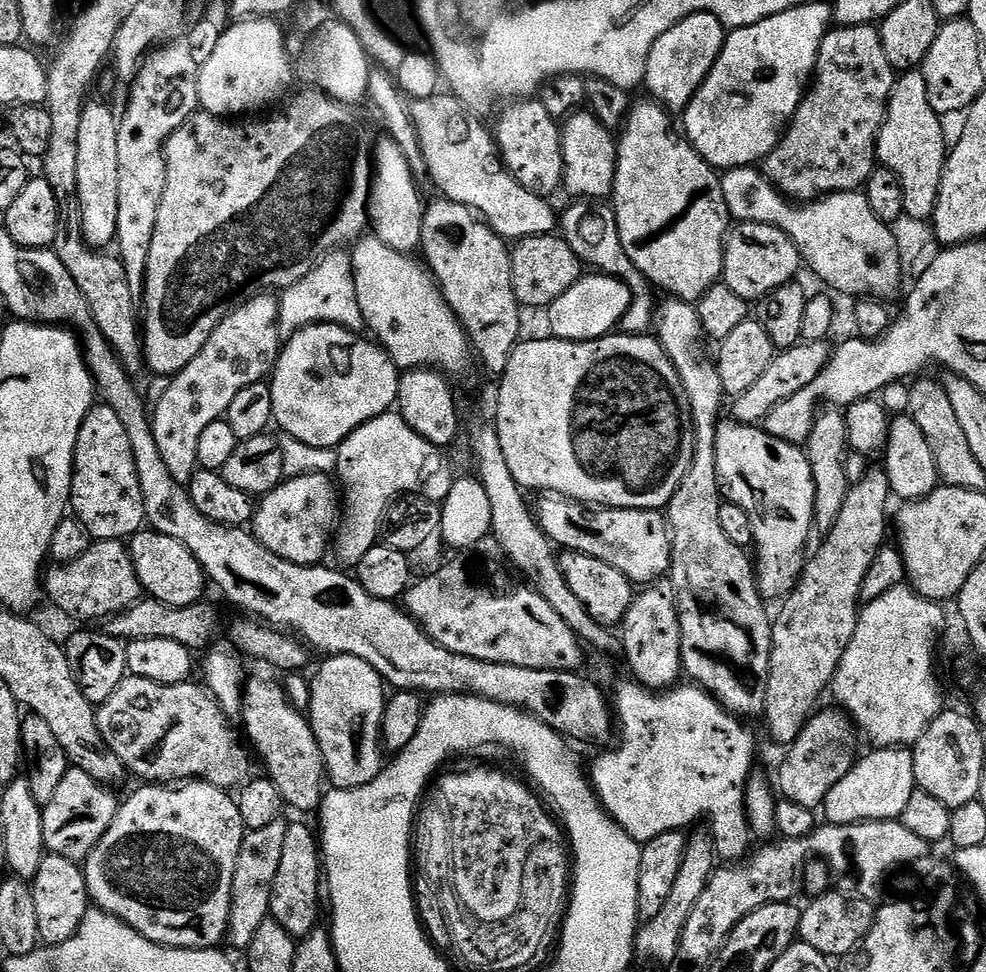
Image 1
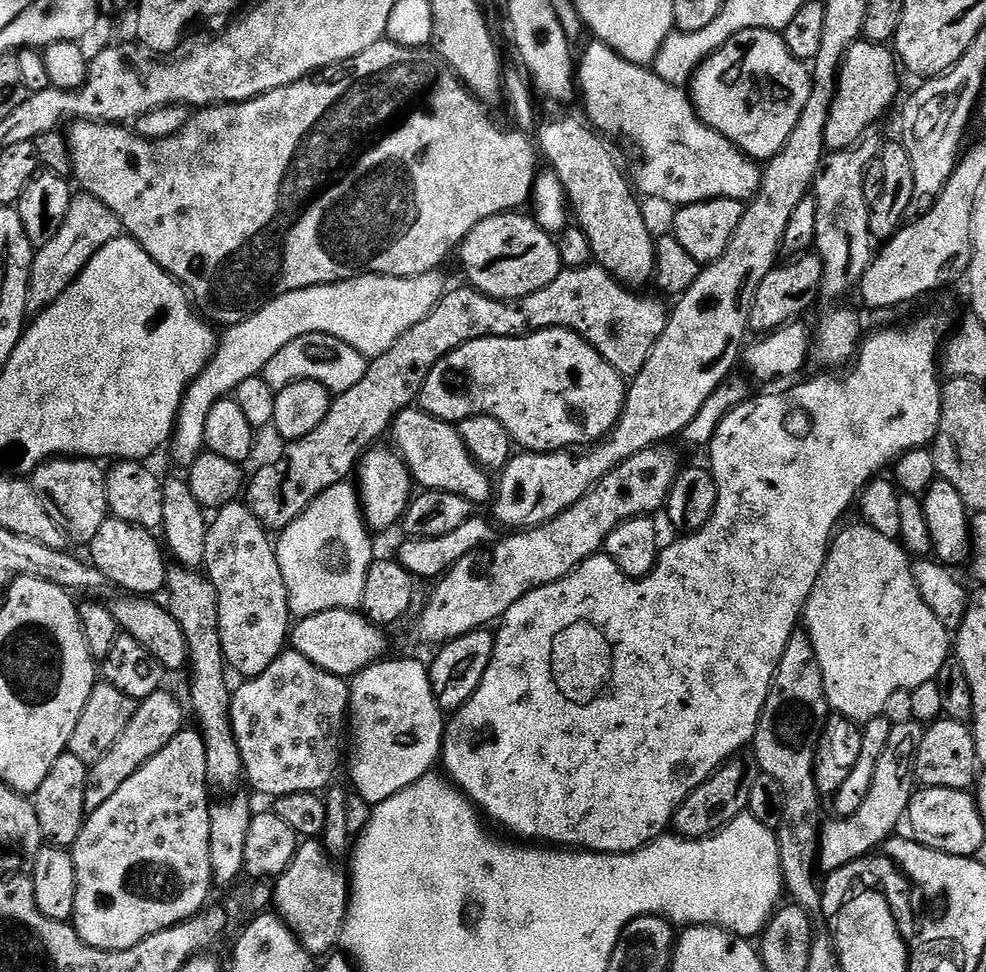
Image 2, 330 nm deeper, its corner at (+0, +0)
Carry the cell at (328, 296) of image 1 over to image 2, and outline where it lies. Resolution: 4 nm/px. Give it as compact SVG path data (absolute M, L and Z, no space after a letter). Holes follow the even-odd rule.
M306 334L278 350L278 354L264 367L262 375L276 393L294 382L309 380L326 386L333 394L339 394L362 382L362 374L366 374L369 363L369 357L354 350L354 346L346 346L346 342L338 338L328 334Z

